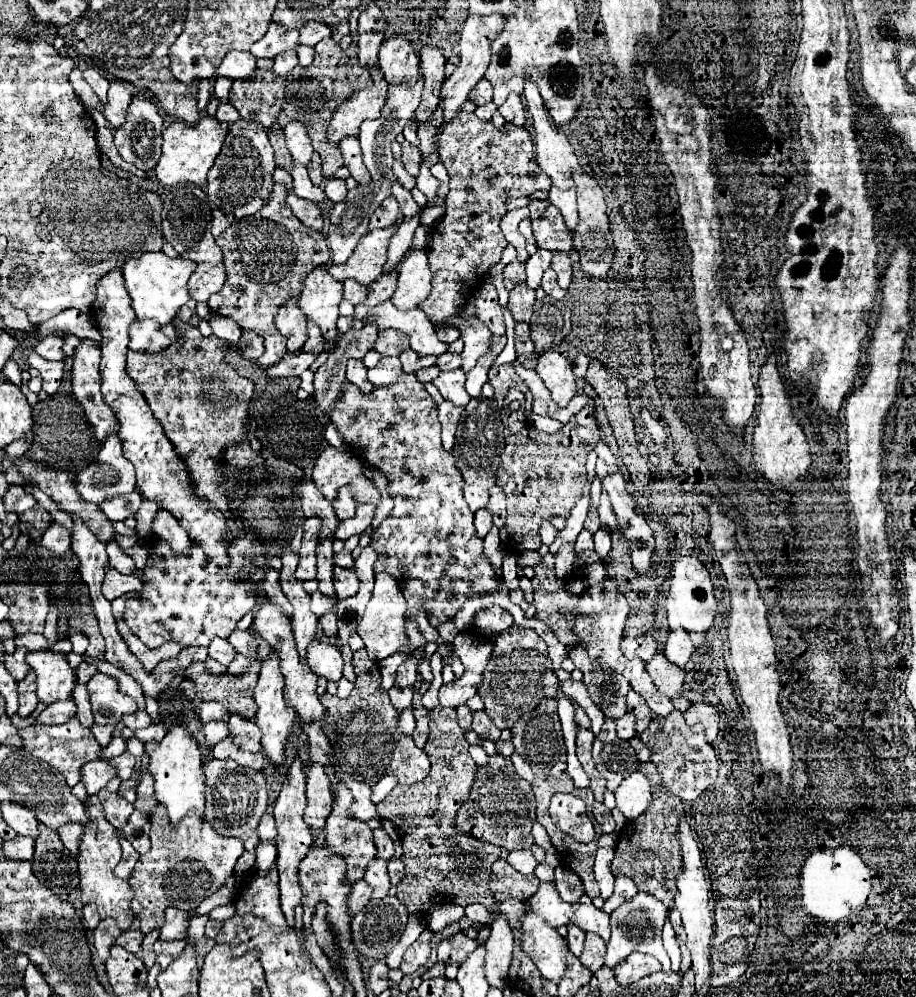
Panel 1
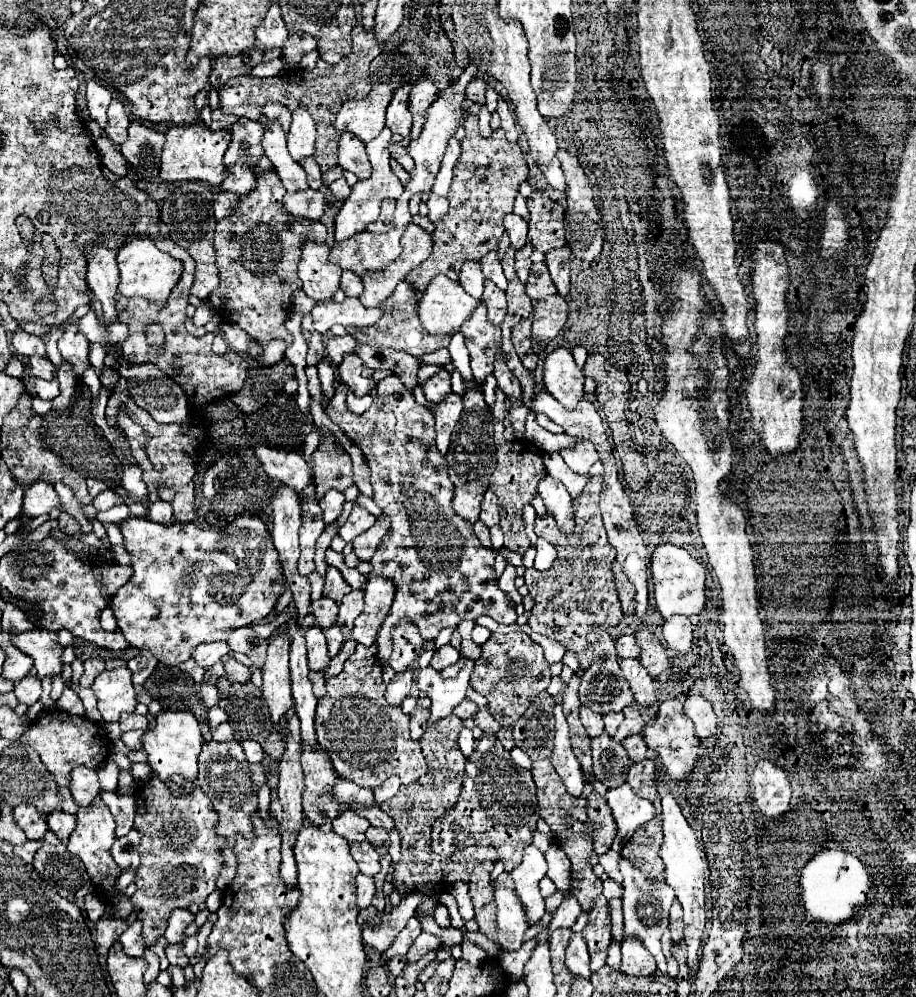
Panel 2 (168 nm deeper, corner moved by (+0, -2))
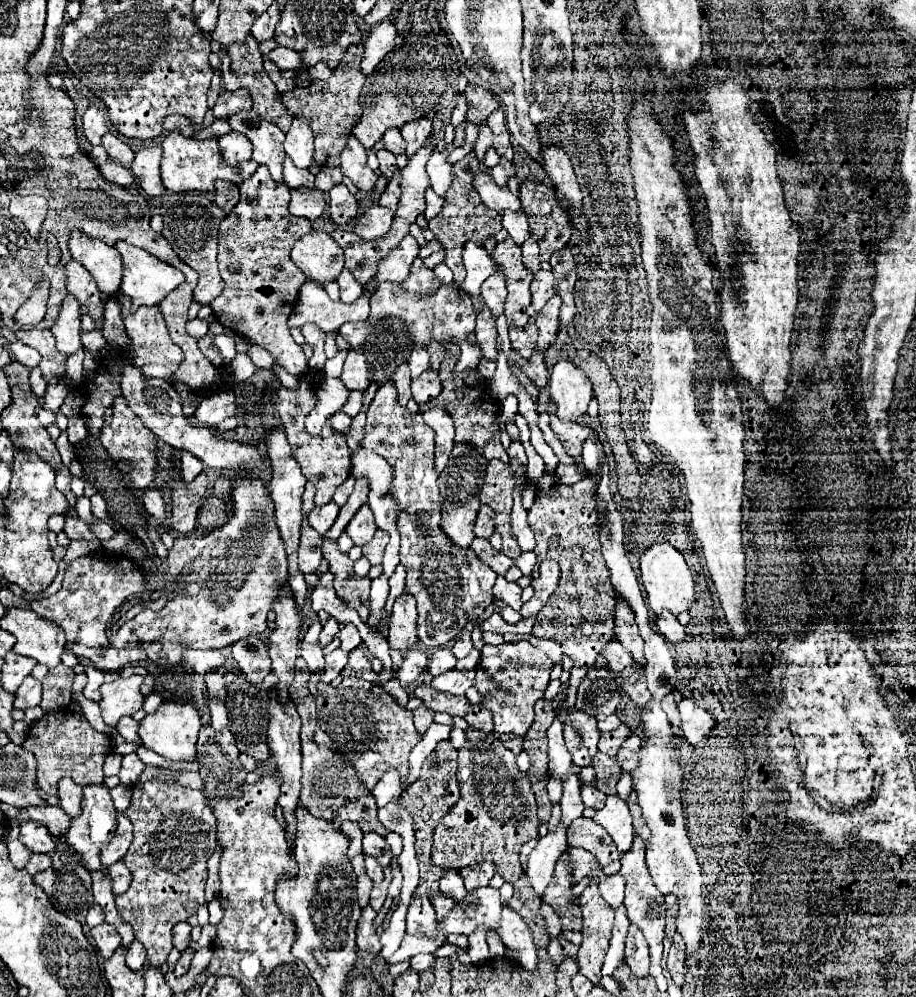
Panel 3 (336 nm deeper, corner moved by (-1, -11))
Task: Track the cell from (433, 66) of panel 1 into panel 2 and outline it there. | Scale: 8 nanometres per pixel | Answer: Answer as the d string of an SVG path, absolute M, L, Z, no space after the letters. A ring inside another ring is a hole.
M418 76L418 80L412 86L410 92L410 110L412 110L412 138L418 138L422 132L422 126L426 122L426 110L430 108L430 104L438 98L438 90L434 86L434 82L428 76Z

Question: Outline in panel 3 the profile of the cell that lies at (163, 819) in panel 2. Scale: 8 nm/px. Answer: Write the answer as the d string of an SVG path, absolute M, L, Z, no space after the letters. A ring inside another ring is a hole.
M147 767L137 783L131 787L131 805L125 811L127 819L133 823L133 843L123 857L123 863L133 875L131 887L117 897L117 911L133 927L135 939L147 949L147 959L151 965L161 967L173 949L171 929L179 921L187 921L205 903L205 881L207 881L207 859L217 847L217 823L215 815L203 795L203 791L189 789L179 781L161 781L157 767Z

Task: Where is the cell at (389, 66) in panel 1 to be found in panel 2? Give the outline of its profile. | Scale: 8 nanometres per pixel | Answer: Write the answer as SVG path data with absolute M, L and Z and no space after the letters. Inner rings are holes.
M410 84L400 86L390 100L386 110L386 126L400 136L408 136L412 128L412 114L410 114Z

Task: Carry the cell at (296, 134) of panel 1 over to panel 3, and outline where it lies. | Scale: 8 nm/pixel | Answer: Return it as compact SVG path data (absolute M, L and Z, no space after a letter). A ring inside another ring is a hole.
M295 117L285 139L285 153L299 169L307 169L313 161L313 131L305 117Z

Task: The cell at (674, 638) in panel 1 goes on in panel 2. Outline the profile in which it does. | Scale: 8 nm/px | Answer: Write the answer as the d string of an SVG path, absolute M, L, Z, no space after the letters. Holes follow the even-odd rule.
M674 616L664 622L664 642L672 654L686 654L692 640L692 626L686 616Z

